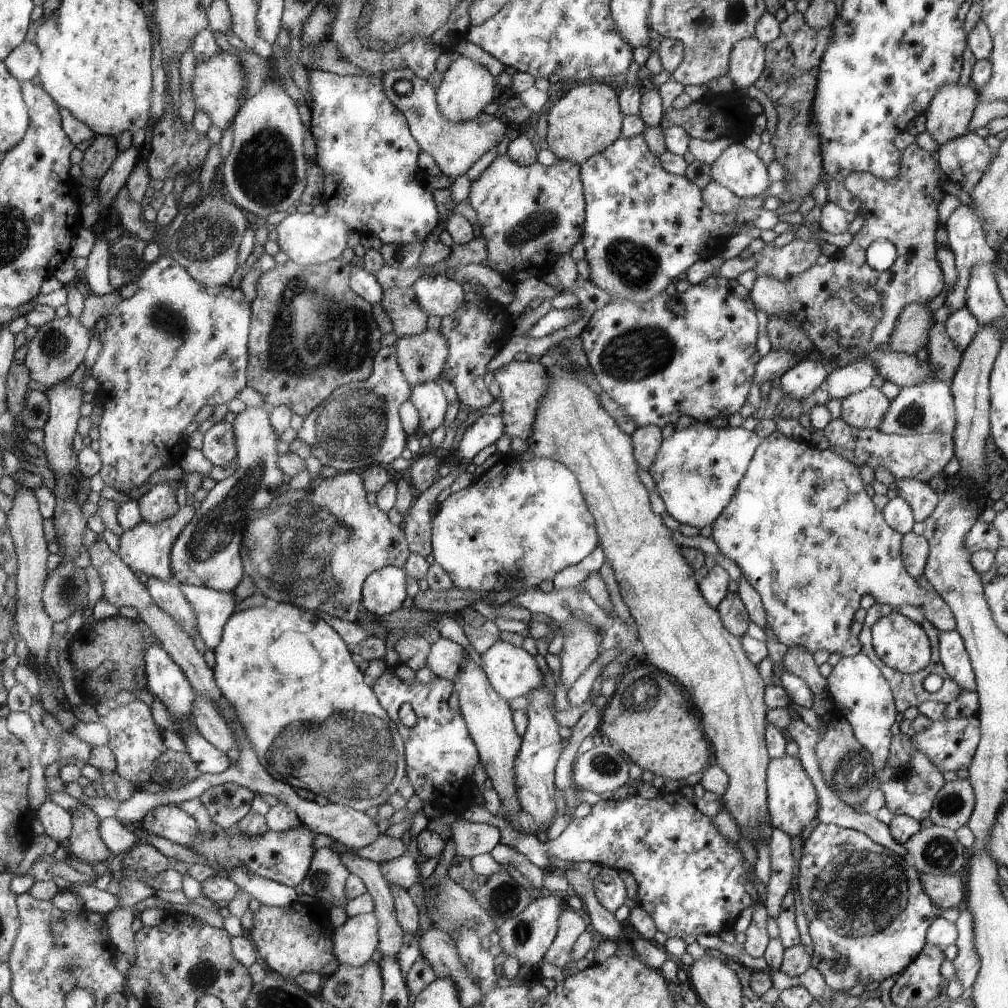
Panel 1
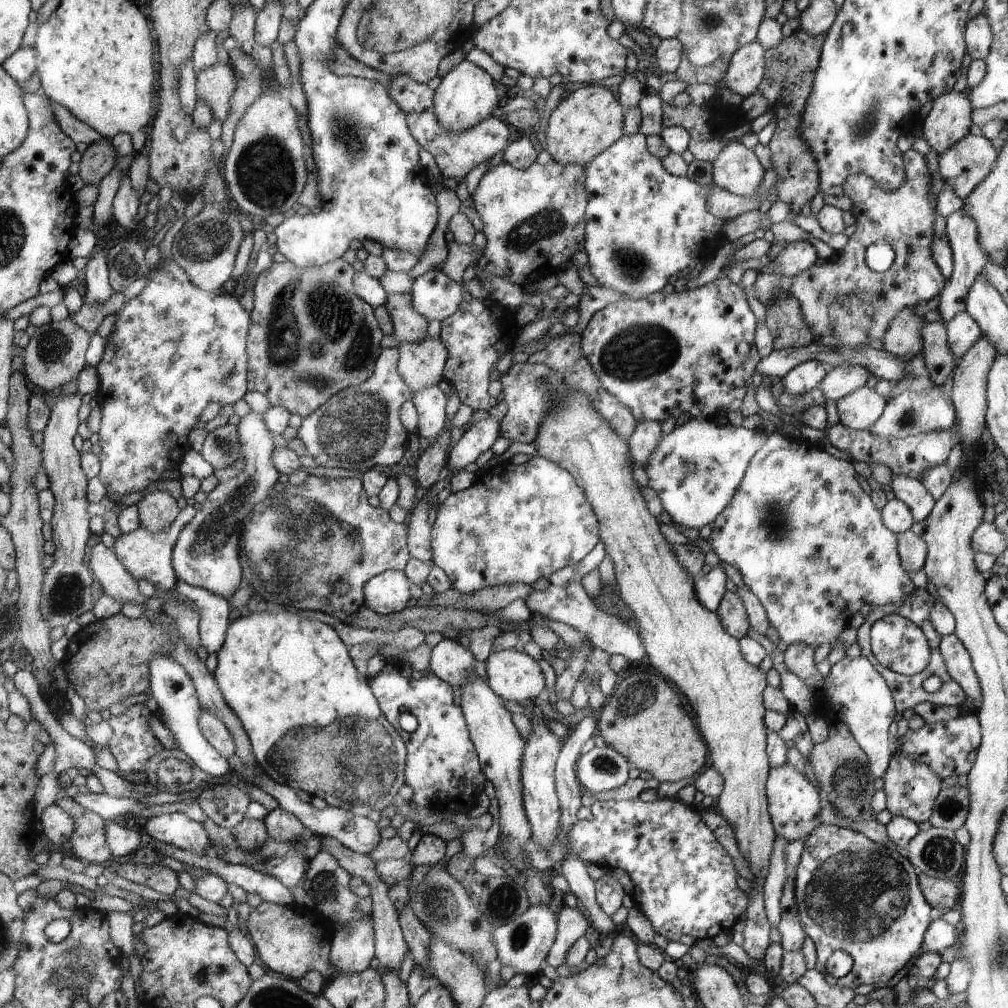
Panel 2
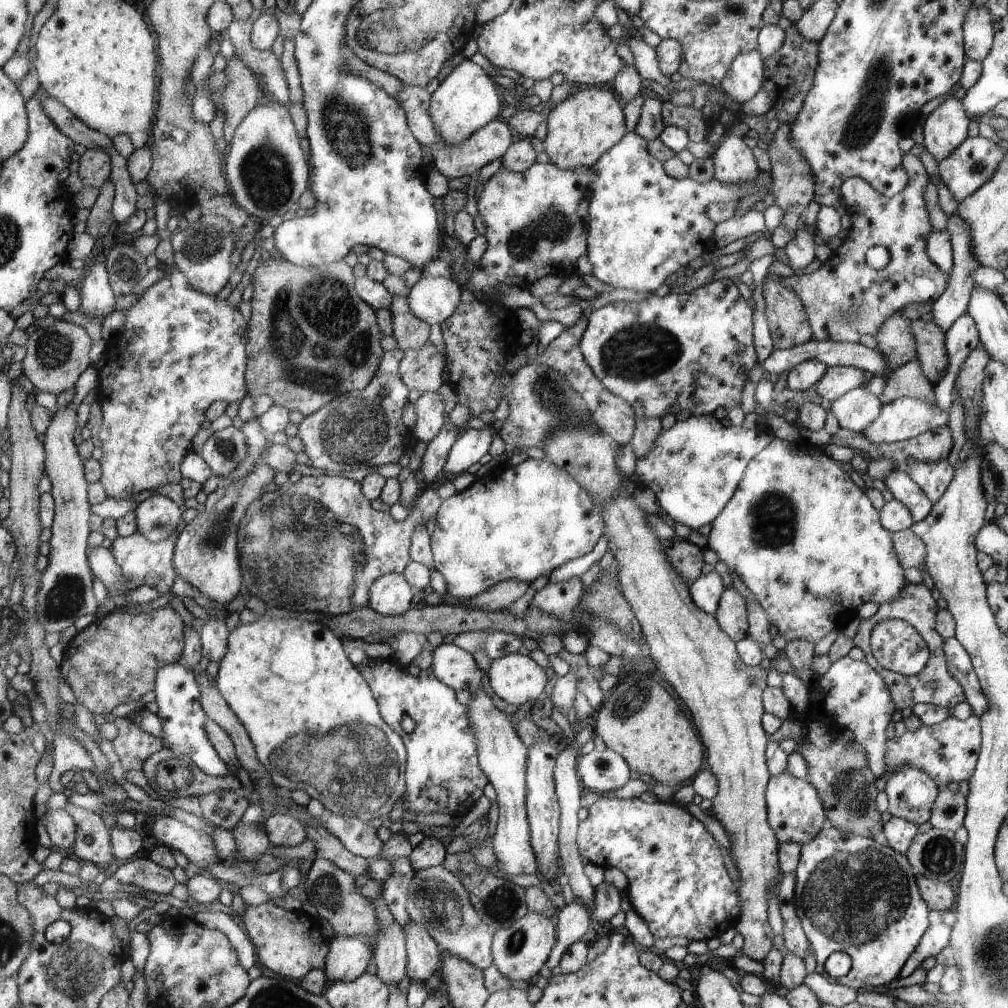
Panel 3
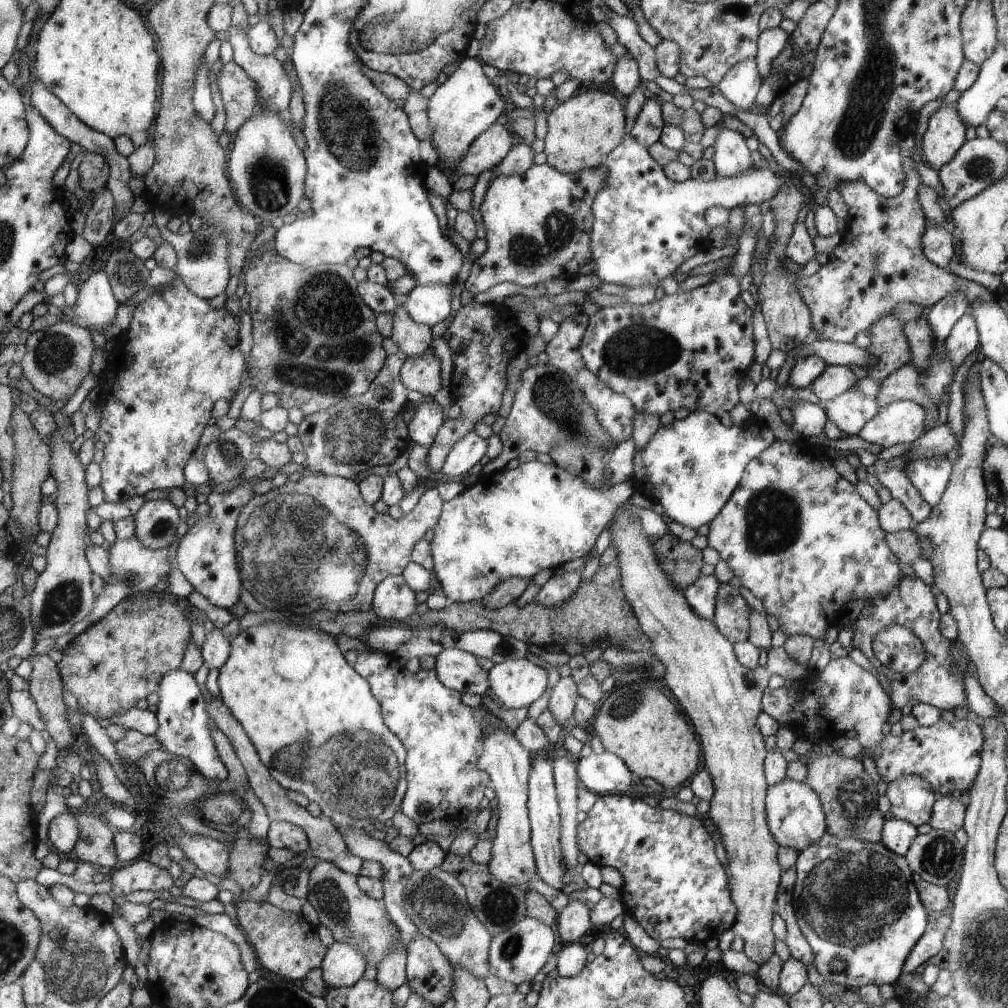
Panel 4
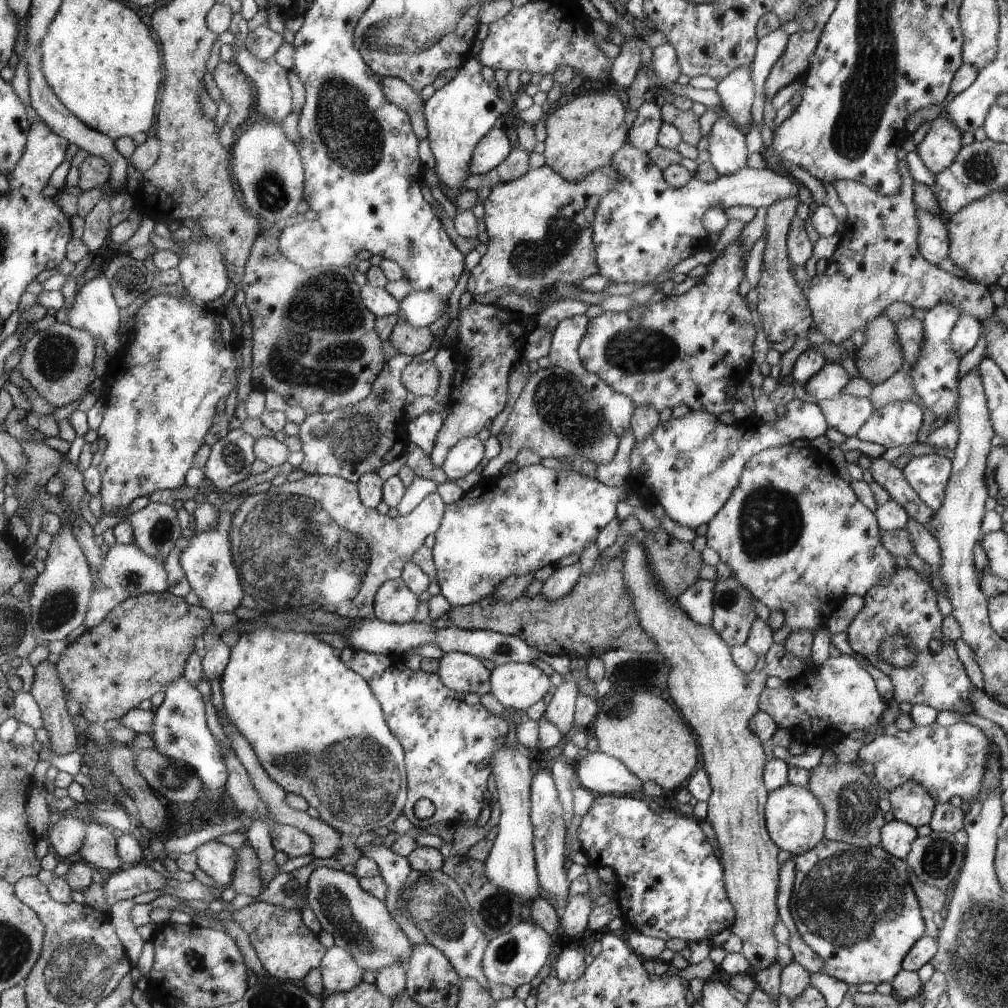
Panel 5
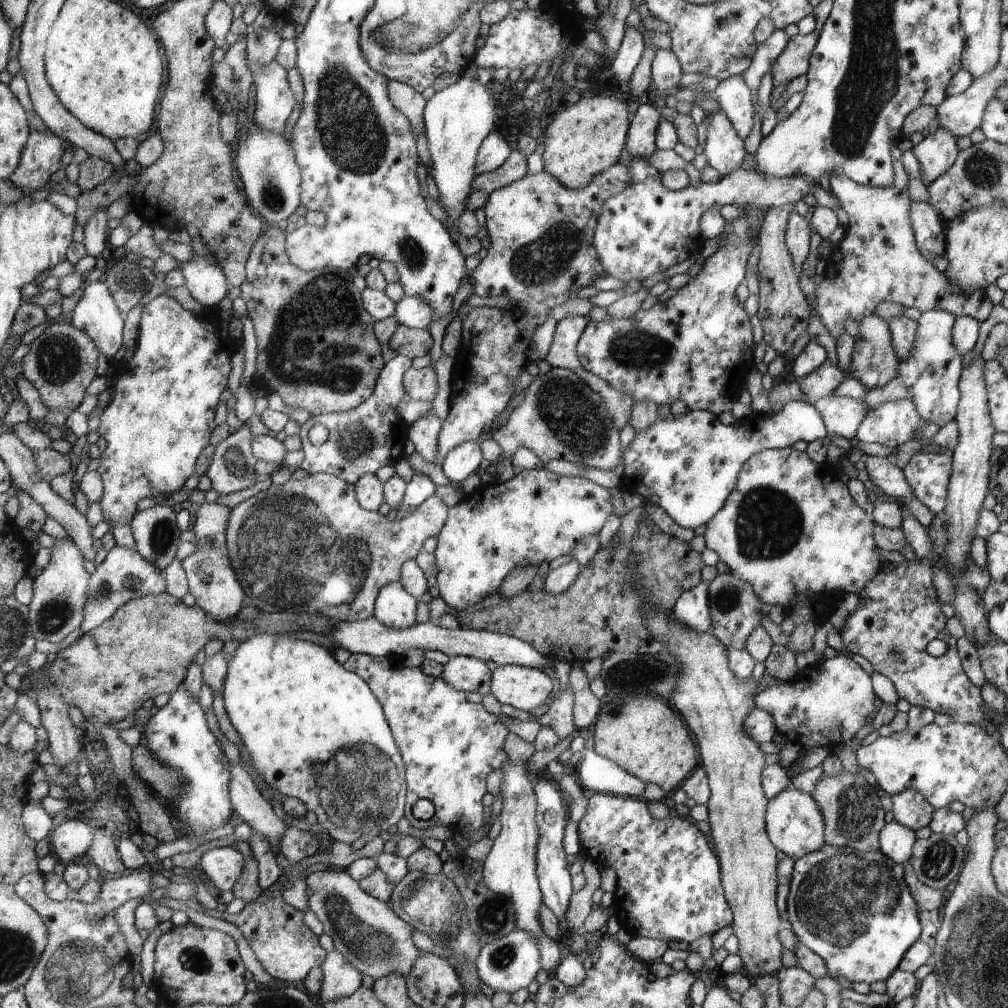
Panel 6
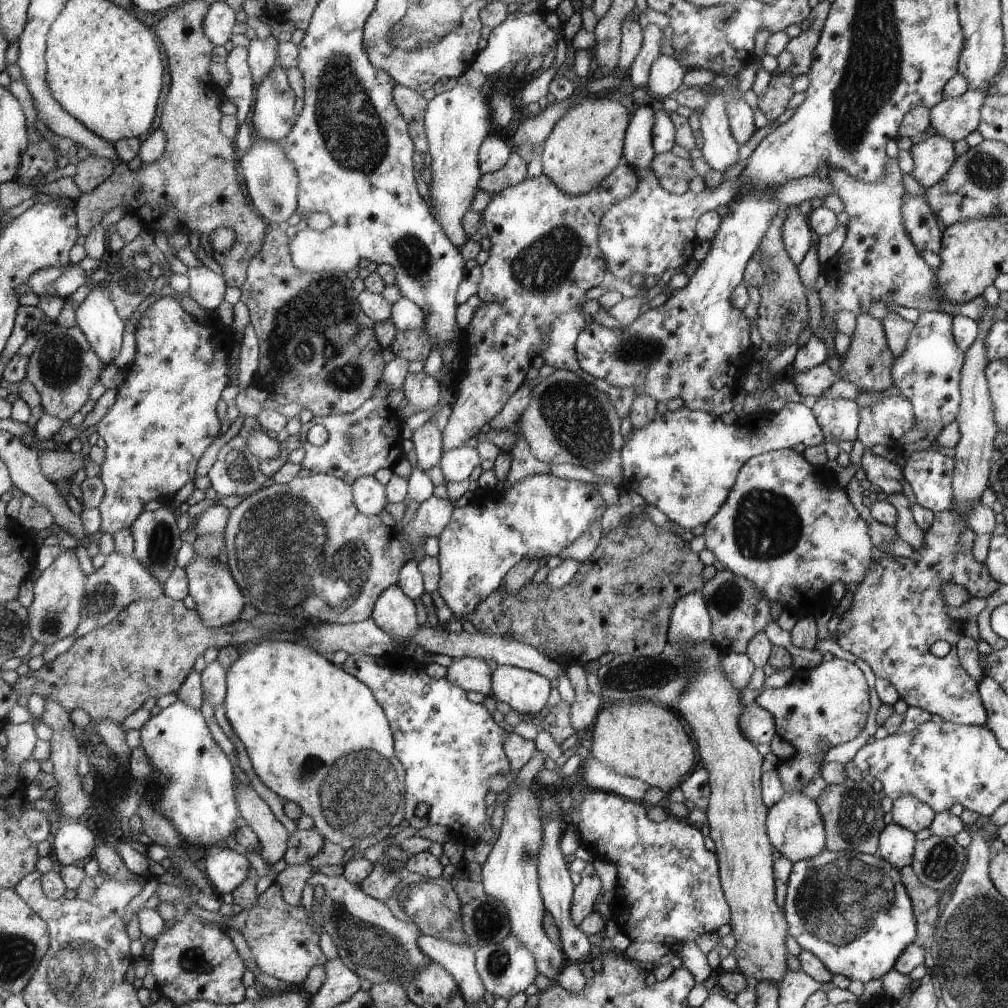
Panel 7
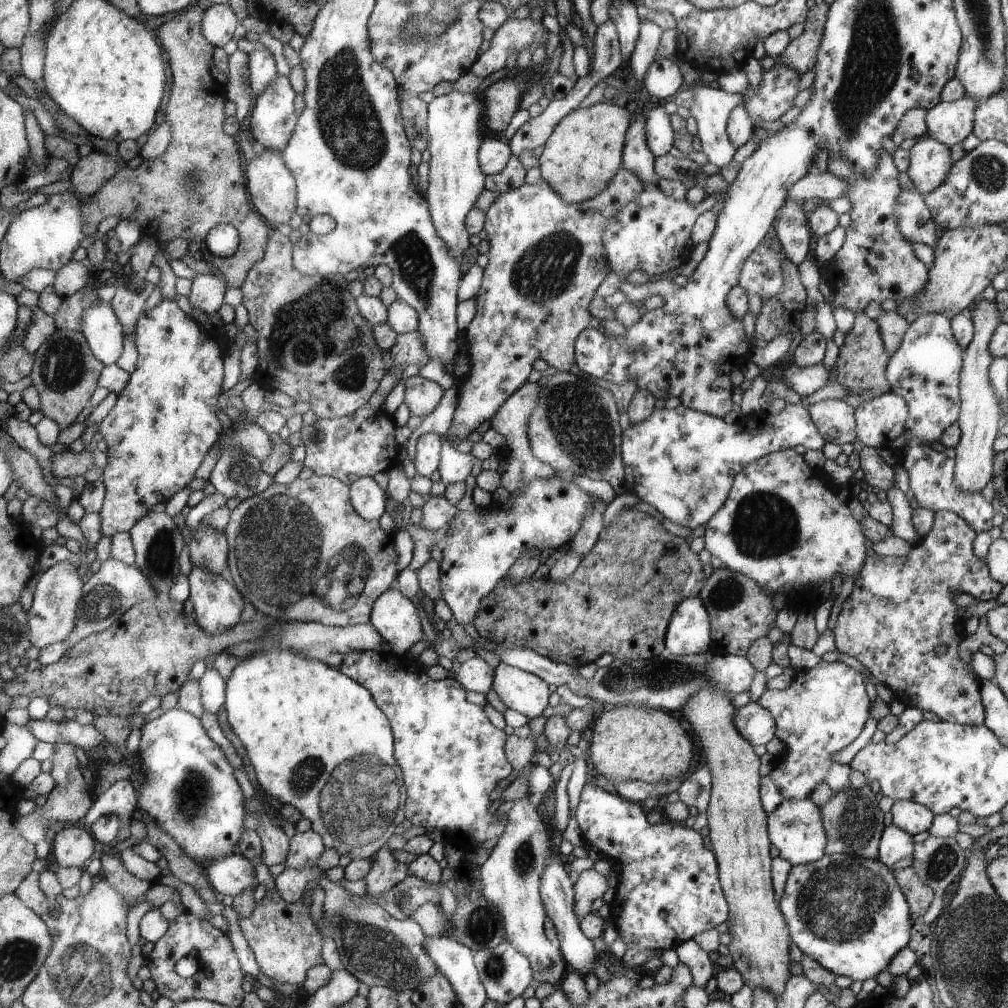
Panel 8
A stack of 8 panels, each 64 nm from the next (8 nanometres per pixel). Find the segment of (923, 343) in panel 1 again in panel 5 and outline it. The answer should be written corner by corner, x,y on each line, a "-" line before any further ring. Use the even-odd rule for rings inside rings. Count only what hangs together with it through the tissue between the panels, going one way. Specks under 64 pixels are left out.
882,314
873,318
866,328
862,328
865,342
860,348
856,348
854,362
860,378
873,385
888,380
905,368
902,346
894,324

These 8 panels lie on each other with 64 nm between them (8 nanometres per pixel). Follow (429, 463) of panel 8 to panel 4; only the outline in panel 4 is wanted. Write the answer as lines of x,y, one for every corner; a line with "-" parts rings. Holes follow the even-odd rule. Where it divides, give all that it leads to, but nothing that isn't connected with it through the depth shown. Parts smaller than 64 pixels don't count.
432,397
417,406
414,418
408,424
408,436
412,442
428,449
433,445
438,430
445,424
442,409
438,401

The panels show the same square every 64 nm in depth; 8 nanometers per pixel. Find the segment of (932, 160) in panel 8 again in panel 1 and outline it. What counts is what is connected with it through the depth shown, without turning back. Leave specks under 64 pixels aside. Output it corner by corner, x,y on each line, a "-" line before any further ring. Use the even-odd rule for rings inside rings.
957,81
942,86
925,113
926,131
939,146
966,135
970,132
969,123
979,104
978,88
971,83
962,86

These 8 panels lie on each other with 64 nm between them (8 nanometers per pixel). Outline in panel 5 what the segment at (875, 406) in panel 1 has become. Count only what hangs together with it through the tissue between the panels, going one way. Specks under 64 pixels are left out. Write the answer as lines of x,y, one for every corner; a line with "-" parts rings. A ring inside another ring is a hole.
843,393
834,394
834,397
817,403
824,411
829,427
838,430
847,438
856,436
876,409
868,397
860,398

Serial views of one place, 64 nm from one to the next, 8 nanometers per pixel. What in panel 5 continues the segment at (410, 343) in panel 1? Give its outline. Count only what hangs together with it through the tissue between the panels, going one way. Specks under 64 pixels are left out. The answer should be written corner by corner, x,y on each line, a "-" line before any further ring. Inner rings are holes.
410,362
402,373
401,380
416,398
420,396
432,396
437,394
440,384
440,372
431,362

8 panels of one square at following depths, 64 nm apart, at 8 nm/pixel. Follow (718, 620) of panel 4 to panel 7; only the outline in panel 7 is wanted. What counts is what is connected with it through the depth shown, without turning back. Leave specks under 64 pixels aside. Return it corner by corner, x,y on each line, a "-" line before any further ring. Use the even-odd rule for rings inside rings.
728,569
716,572
701,589
711,616
710,640
723,654
727,652
744,654
749,642
770,622
770,600
754,582
750,582
750,579
734,574

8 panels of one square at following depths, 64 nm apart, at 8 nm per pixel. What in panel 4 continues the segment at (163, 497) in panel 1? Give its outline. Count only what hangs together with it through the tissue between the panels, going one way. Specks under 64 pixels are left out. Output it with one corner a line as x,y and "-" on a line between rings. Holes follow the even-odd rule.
168,499
146,501
133,517
134,536
141,539
150,550
169,548
168,544
176,538
180,514

